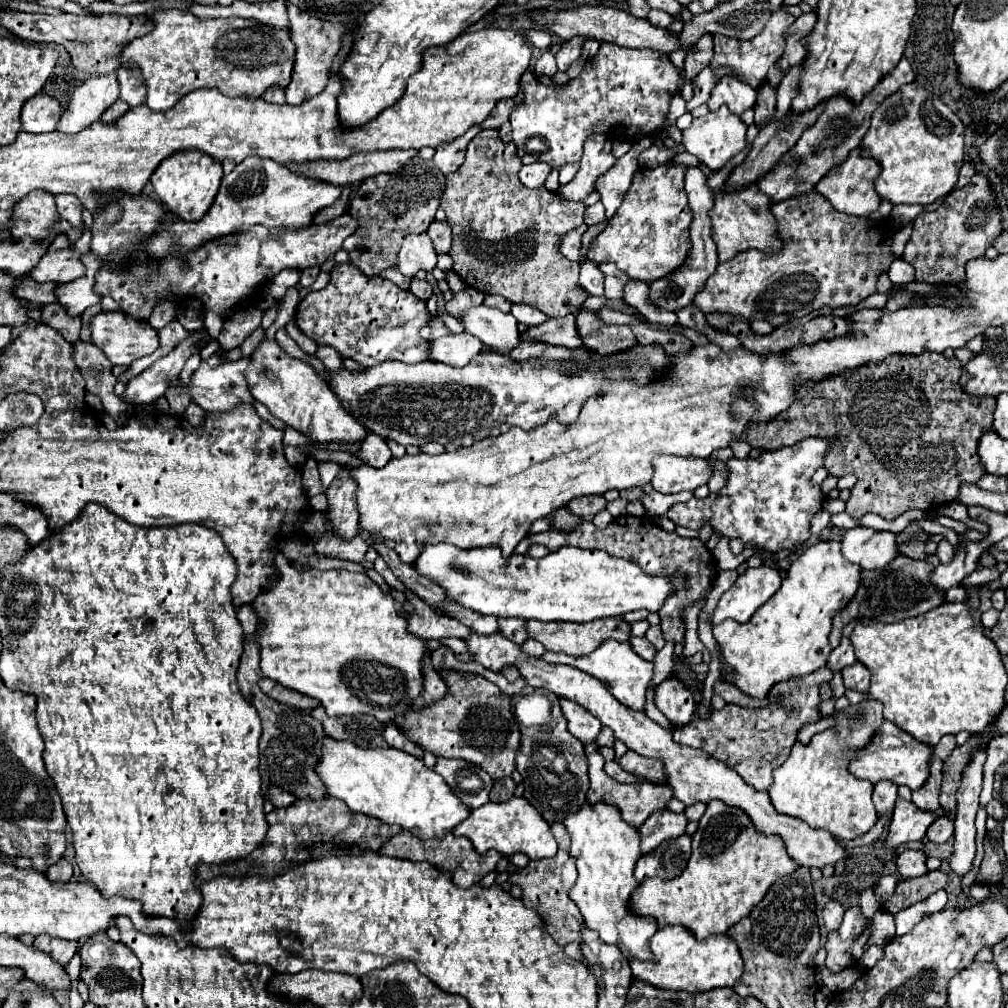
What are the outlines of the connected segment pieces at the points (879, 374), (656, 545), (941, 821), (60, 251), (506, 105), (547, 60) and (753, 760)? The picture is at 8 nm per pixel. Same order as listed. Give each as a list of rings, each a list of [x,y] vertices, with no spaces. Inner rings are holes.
[[[923,351],[923,355],[891,355],[877,365],[863,365],[821,381],[809,379],[801,383],[787,411],[767,423],[749,423],[741,439],[757,449],[781,449],[815,435],[835,439],[827,451],[825,469],[833,477],[843,477],[843,473],[857,477],[845,509],[851,517],[859,519],[871,511],[885,519],[895,519],[909,509],[927,511],[955,501],[961,483],[977,483],[985,473],[979,463],[977,441],[993,423],[995,397],[971,399],[971,395],[959,387],[959,377],[961,363],[955,357],[947,359],[931,351]],[[783,419],[789,421],[789,427],[783,427]]]
[[[623,517],[613,523],[609,523],[607,529],[597,529],[591,521],[583,521],[573,531],[545,531],[535,533],[529,537],[531,543],[541,543],[549,551],[557,551],[559,547],[571,545],[579,549],[603,549],[613,557],[623,557],[627,561],[637,563],[647,575],[663,575],[675,583],[675,593],[669,595],[659,609],[661,615],[661,629],[663,639],[669,643],[685,643],[685,621],[683,611],[703,599],[707,591],[711,591],[713,579],[715,579],[715,561],[711,551],[705,547],[701,539],[691,537],[679,537],[677,533],[669,533],[657,523],[649,521],[647,517]]]
[[[941,815],[929,829],[927,829],[927,837],[933,843],[945,843],[949,837],[953,835],[953,821],[945,815]]]
[[[85,229],[83,235],[77,239],[75,245],[69,245],[67,235],[57,235],[53,239],[53,243],[47,247],[45,255],[41,257],[41,261],[37,263],[37,267],[29,273],[31,279],[45,283],[45,281],[53,281],[53,283],[69,283],[73,279],[79,279],[85,271],[83,263],[81,263],[81,255],[79,251],[75,251],[73,247],[85,247],[85,251],[89,251],[89,243],[91,243],[91,231]]]
[[[519,85],[519,95],[515,99],[503,99],[503,103],[497,103],[495,109],[491,111],[491,115],[483,121],[483,129],[499,129],[505,121],[509,121],[509,113],[511,109],[517,105],[517,101],[523,99],[523,87]]]
[[[549,49],[543,51],[543,55],[535,61],[535,67],[533,67],[533,73],[537,75],[547,75],[547,77],[553,77],[557,73],[557,63],[555,63],[555,53],[551,53]]]
[[[823,667],[821,671],[813,671],[811,675],[803,675],[799,679],[787,679],[783,683],[775,683],[771,691],[767,693],[769,705],[761,709],[749,709],[735,703],[727,703],[721,711],[711,711],[711,719],[699,719],[691,721],[689,725],[683,725],[673,731],[673,739],[681,745],[699,747],[713,755],[715,759],[721,759],[745,779],[747,785],[767,791],[773,783],[773,771],[779,767],[791,751],[791,745],[797,739],[799,727],[807,723],[819,721],[823,715],[819,711],[819,685],[831,681],[831,671]]]

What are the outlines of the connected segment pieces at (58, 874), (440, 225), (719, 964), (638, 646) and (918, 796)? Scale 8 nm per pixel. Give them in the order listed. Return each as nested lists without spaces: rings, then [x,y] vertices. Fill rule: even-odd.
[[[59,859],[53,867],[49,867],[49,869],[45,871],[45,875],[47,875],[47,879],[51,879],[51,881],[69,881],[71,875],[73,875],[73,869],[71,869],[71,865],[69,865],[65,859]]]
[[[433,221],[427,229],[427,235],[431,237],[437,253],[449,253],[451,249],[451,227],[447,221]]]
[[[663,927],[651,939],[651,951],[655,961],[641,961],[637,965],[637,959],[631,959],[631,971],[635,979],[661,989],[685,989],[697,993],[715,987],[733,987],[743,975],[743,957],[739,955],[739,947],[735,947],[735,939],[727,933],[699,941],[687,927]]]
[[[631,637],[629,643],[631,643],[633,651],[635,651],[639,657],[643,657],[643,659],[647,659],[647,661],[653,661],[653,659],[655,659],[657,649],[655,649],[645,637]]]
[[[933,757],[933,761],[931,761],[931,777],[927,779],[927,783],[921,789],[913,791],[913,803],[923,811],[937,811],[939,809],[941,781],[943,781],[941,761],[937,757]]]

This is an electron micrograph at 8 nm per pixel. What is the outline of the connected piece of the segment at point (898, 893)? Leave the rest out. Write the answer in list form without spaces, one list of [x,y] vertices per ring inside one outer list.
[[[929,871],[927,875],[915,877],[915,879],[905,879],[897,885],[893,897],[887,901],[887,911],[889,913],[899,913],[907,907],[911,907],[917,901],[927,899],[939,889],[945,889],[947,885],[947,875],[943,871]]]

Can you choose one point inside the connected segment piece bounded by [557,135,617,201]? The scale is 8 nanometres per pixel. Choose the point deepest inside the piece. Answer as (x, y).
(597, 158)

